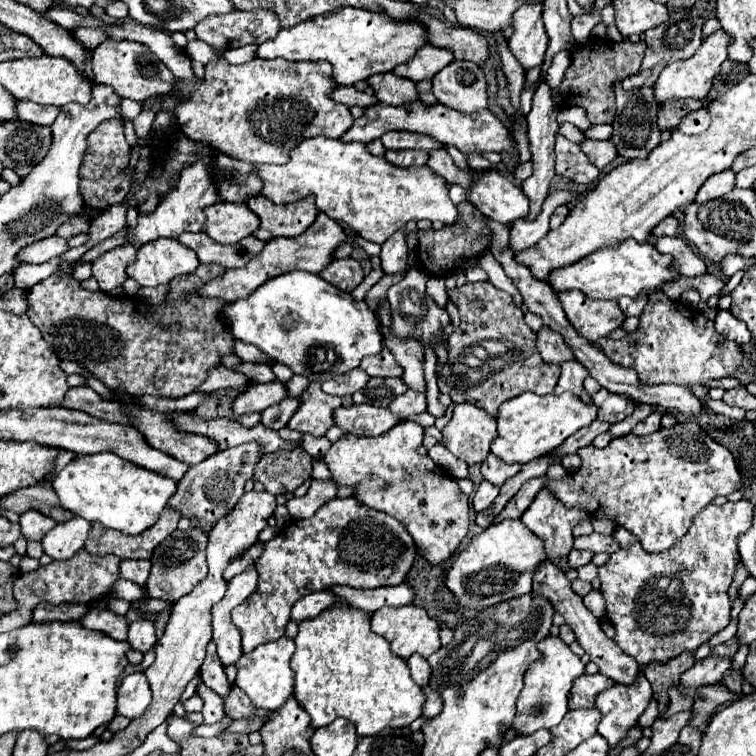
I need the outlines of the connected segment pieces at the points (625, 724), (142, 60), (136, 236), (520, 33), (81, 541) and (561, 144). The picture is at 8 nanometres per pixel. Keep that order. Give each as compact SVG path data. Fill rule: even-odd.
M642 674L634 684L616 684L610 692L602 692L602 696L598 696L596 708L602 712L598 734L608 740L610 748L618 748L628 736L628 730L638 726L638 718L646 710L650 698L652 686Z
M104 40L92 50L92 74L98 84L108 84L122 98L142 102L154 94L168 94L174 84L170 70L140 42L132 40Z
M208 158L188 166L182 170L178 184L174 186L174 190L170 190L166 196L160 198L160 204L156 206L154 212L138 214L136 220L136 228L126 226L126 234L124 234L124 244L140 248L144 244L148 244L150 240L156 238L176 238L182 232L202 232L204 224L206 224L206 216L204 216L204 208L212 206L214 202L218 202L218 194L214 192L214 186L210 184L210 176L208 176Z
M520 8L514 14L514 34L508 40L508 48L524 70L542 64L546 54L546 32L542 24L542 8Z
M74 516L68 522L56 524L44 538L44 552L54 558L54 560L66 560L72 558L80 548L84 548L86 540L88 540L88 532L90 532L92 524Z
M556 134L556 172L560 176L566 176L578 184L590 184L598 178L600 170L588 162L586 154L578 148L578 144L572 144L562 134Z

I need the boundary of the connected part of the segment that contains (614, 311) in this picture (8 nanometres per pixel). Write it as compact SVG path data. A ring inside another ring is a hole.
M566 290L558 294L562 310L574 330L590 342L598 342L624 322L624 314L616 300L590 300L578 290Z

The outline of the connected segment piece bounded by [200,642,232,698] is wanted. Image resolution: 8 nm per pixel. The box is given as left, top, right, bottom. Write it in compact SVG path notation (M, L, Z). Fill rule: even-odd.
M208 642L208 646L206 646L206 660L200 668L200 678L208 688L212 688L222 698L226 698L226 694L230 694L230 690L232 690L232 684L228 682L224 668L220 666L220 660L216 656L216 644L214 642Z

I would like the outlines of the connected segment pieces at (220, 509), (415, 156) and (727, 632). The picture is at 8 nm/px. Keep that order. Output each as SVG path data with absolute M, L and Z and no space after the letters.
M242 444L238 448L226 448L196 466L190 466L188 472L178 482L178 492L170 498L168 506L178 510L184 518L192 522L192 526L210 532L220 518L230 514L238 500L244 494L244 484L250 476L254 476L256 460L260 460L258 444Z
M388 150L384 154L384 158L390 164L408 168L408 166L414 166L414 164L426 164L428 154L426 152L420 152L420 150Z
M732 620L732 622L730 622L730 626L726 626L724 630L716 632L716 634L708 640L708 646L710 646L710 648L714 648L714 646L718 646L718 644L724 644L724 642L728 642L734 634L736 634L736 620Z

